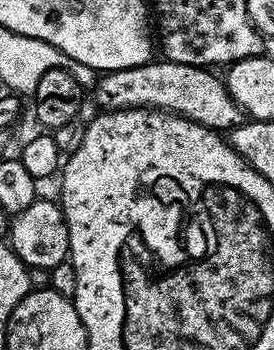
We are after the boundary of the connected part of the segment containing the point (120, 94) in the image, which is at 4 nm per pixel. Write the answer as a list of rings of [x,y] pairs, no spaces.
[[[151,59],[144,65],[128,67],[127,69],[115,69],[107,72],[106,77],[98,85],[94,97],[98,100],[98,109],[109,111],[112,109],[160,109],[163,113],[174,113],[180,117],[186,117],[190,121],[198,122],[202,126],[217,132],[225,132],[242,124],[244,112],[235,104],[226,88],[225,82],[213,74],[213,70],[204,67],[190,66],[188,64],[170,62],[165,59]]]

